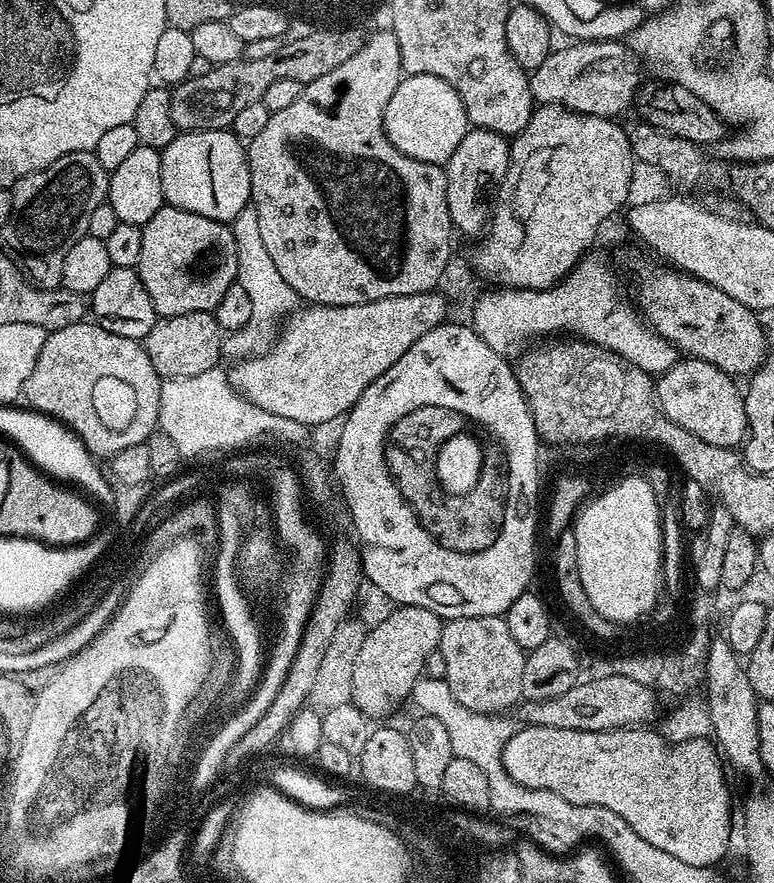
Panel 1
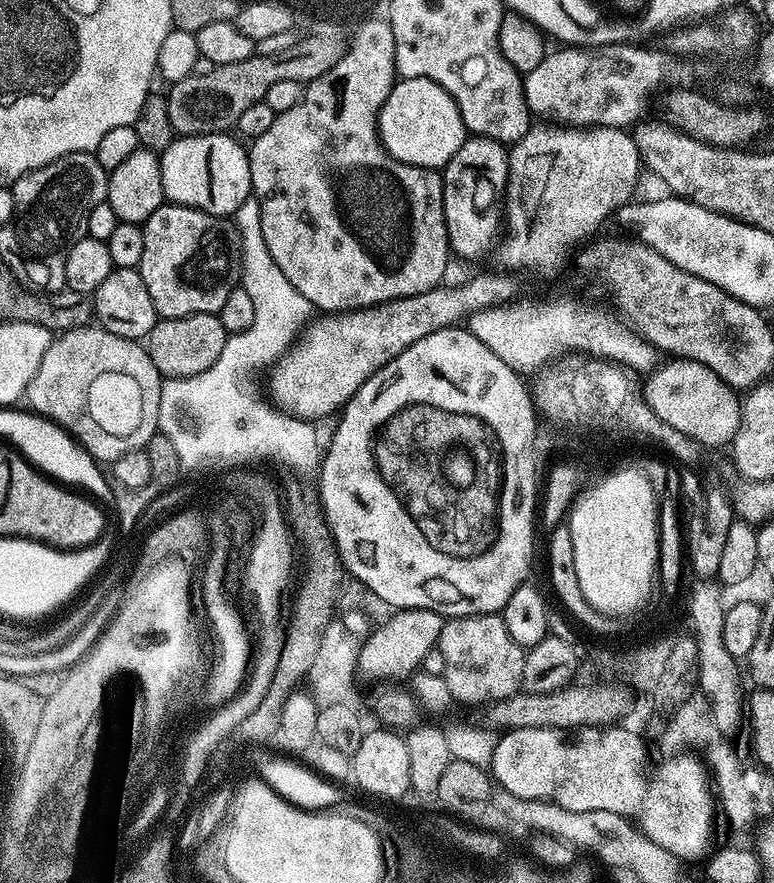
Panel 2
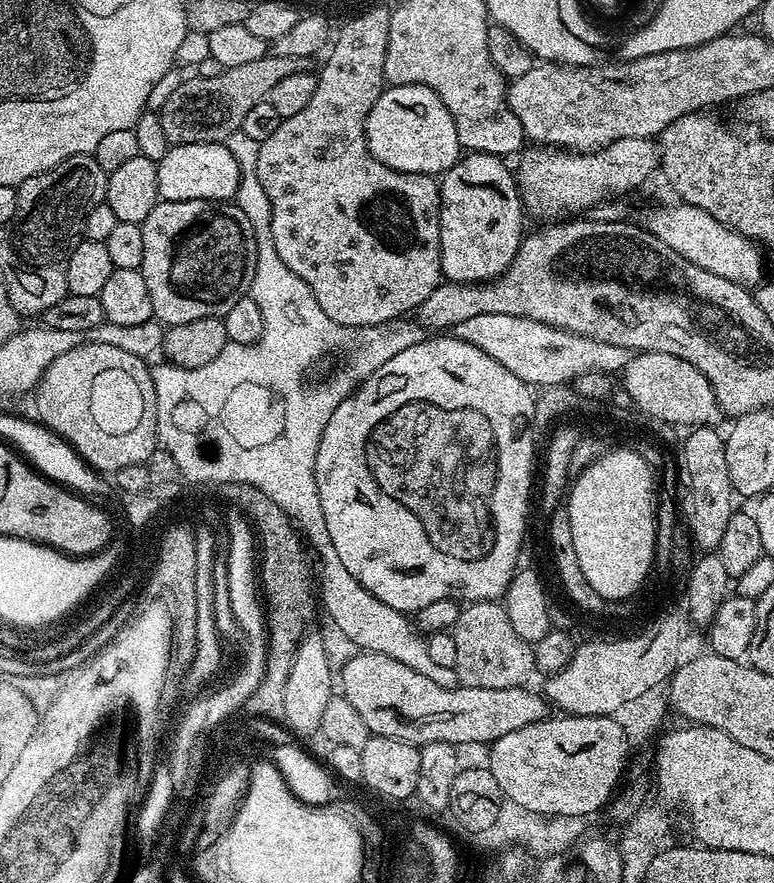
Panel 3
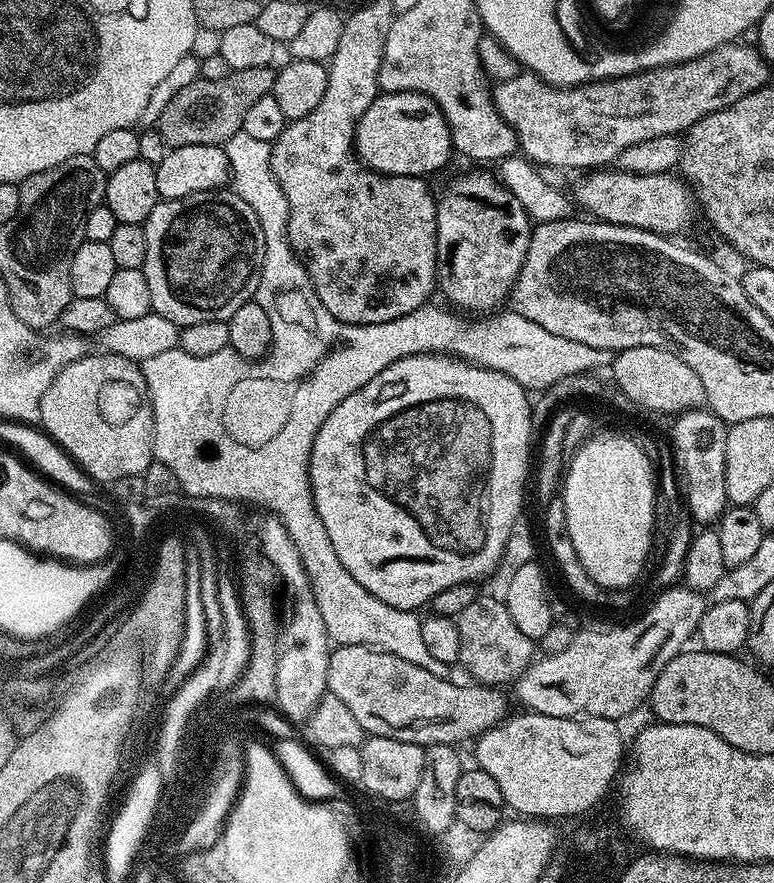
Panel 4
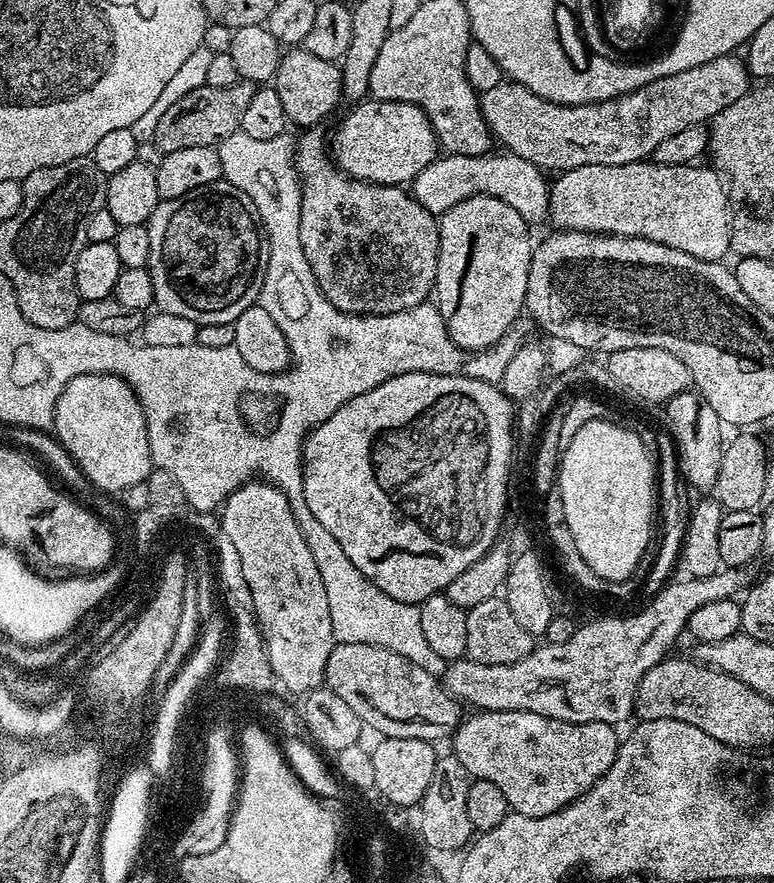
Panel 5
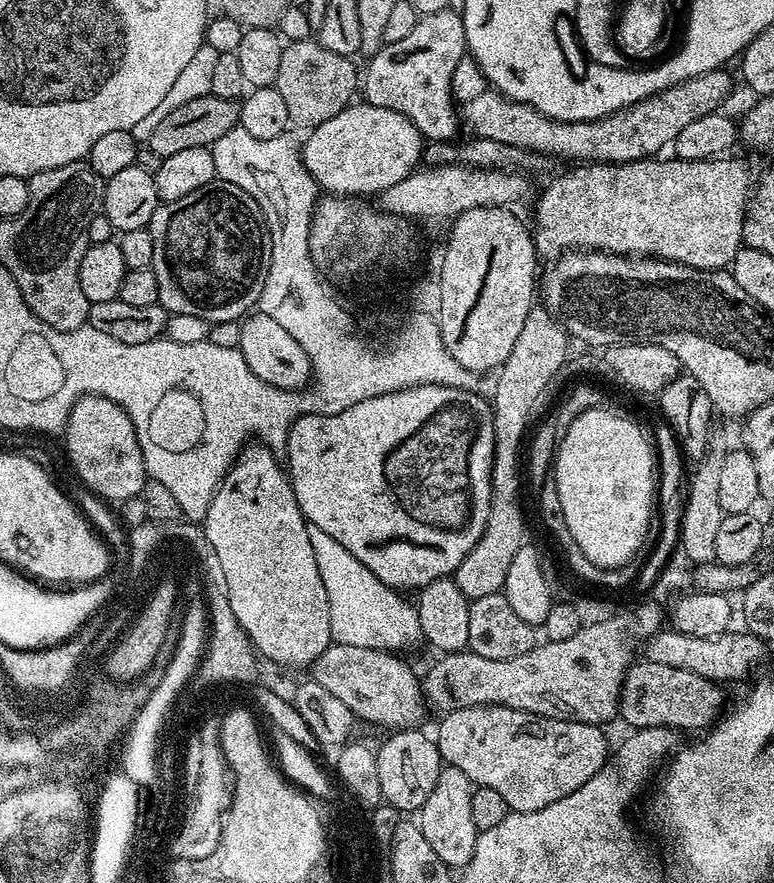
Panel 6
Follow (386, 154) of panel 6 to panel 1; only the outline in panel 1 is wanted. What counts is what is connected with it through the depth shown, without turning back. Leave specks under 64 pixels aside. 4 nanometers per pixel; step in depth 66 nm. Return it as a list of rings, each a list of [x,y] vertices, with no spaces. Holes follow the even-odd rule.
[[[422,74],[405,75],[390,98],[384,115],[384,129],[390,142],[403,154],[427,164],[447,165],[458,142],[470,131],[462,98],[442,78]]]

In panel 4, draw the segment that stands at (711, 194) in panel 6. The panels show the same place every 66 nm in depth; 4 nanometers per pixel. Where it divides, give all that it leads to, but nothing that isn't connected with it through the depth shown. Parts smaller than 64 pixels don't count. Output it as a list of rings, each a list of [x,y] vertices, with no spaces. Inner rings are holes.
[[[592,170],[576,184],[576,189],[570,192],[571,199],[577,209],[585,208],[585,213],[591,214],[597,220],[605,220],[608,225],[621,224],[634,226],[647,232],[656,232],[660,236],[675,237],[692,220],[692,204],[694,193],[679,175],[672,172],[655,172],[654,174],[638,174],[637,172],[608,172],[612,170]]]

